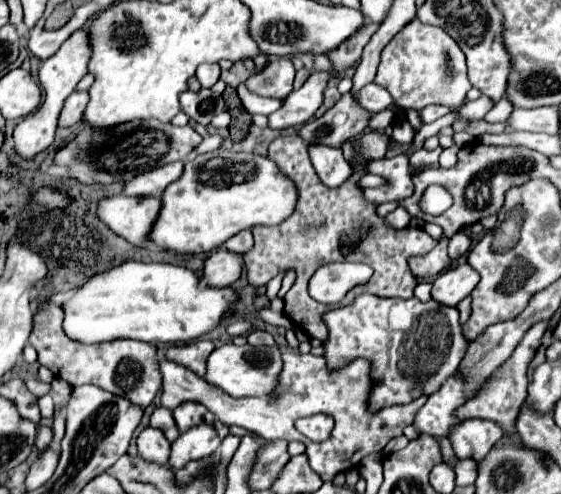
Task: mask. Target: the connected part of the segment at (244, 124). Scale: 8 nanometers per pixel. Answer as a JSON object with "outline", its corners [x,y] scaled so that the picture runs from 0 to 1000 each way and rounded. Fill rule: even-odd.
{"outline":[[[430,221],[426,237],[419,237],[419,241],[412,245],[412,257],[408,257],[415,285],[433,281],[437,269],[440,269],[440,261],[444,261],[444,253],[447,253],[447,233],[444,233],[437,221]]]}

